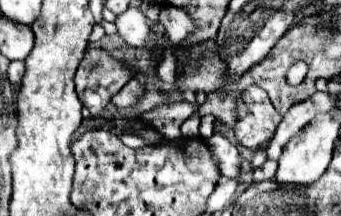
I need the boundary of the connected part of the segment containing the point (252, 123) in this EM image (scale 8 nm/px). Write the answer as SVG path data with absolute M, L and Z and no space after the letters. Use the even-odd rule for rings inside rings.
M248 87L238 95L238 123L234 127L240 145L258 149L264 141L276 133L280 113L274 109L266 91L260 87Z

